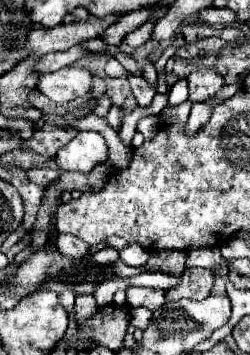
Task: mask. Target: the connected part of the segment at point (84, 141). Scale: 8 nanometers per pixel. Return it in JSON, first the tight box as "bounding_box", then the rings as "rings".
{"bounding_box":[55,132,107,172],"rings":[[[79,132],[73,140],[69,140],[55,156],[55,162],[61,170],[75,172],[91,172],[95,164],[105,162],[107,144],[99,132]]]}

